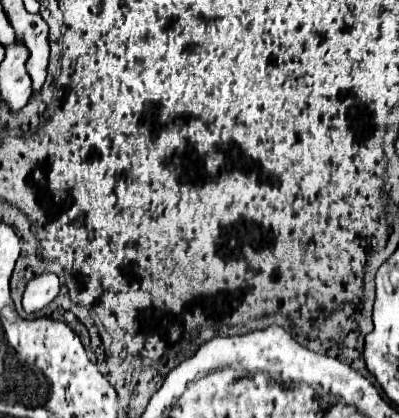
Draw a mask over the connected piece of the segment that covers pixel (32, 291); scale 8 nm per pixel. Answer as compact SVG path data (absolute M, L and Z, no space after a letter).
M42 274L30 280L26 284L24 298L22 298L24 312L34 314L34 312L44 310L58 296L58 292L60 292L60 282L56 274Z

